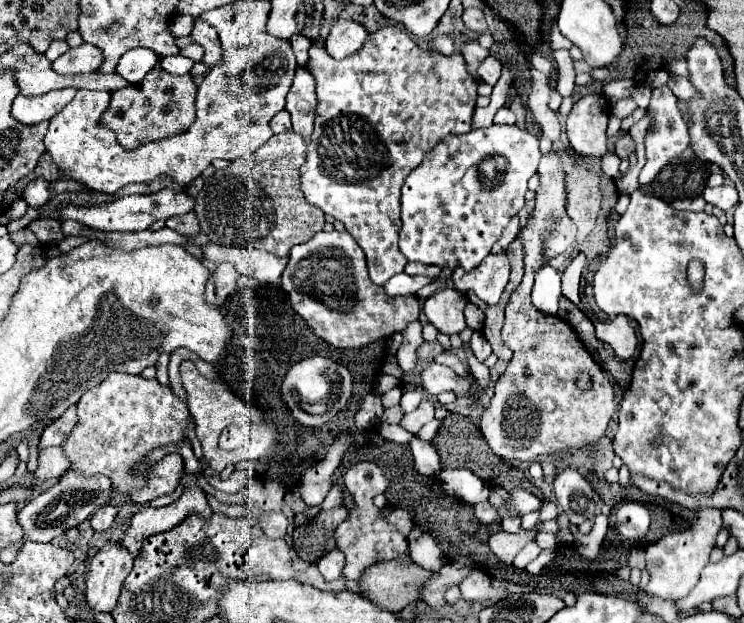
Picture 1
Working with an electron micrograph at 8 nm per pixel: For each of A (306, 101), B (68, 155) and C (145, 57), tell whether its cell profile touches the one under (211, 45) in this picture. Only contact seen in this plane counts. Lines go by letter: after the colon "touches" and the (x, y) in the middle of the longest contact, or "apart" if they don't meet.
A: apart
B: touches (218, 39)
C: apart

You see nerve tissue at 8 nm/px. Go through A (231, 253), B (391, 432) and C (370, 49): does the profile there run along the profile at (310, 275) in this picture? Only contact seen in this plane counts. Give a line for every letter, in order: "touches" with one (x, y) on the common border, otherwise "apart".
A: touches (283, 269)
B: apart
C: touches (365, 258)

